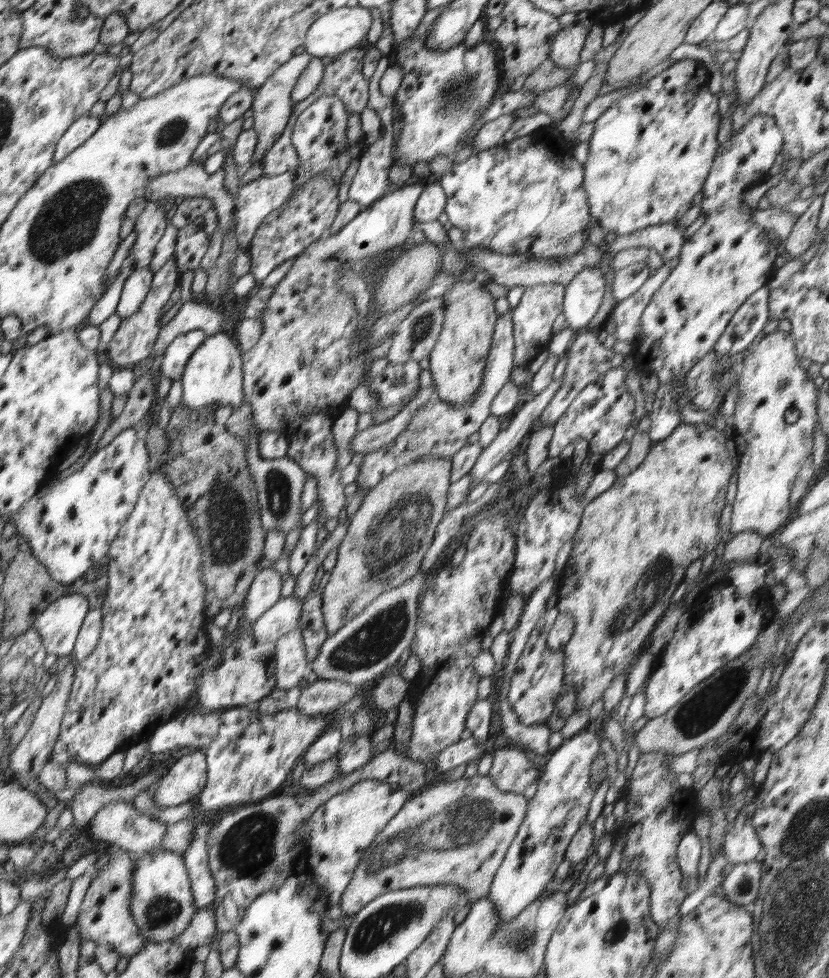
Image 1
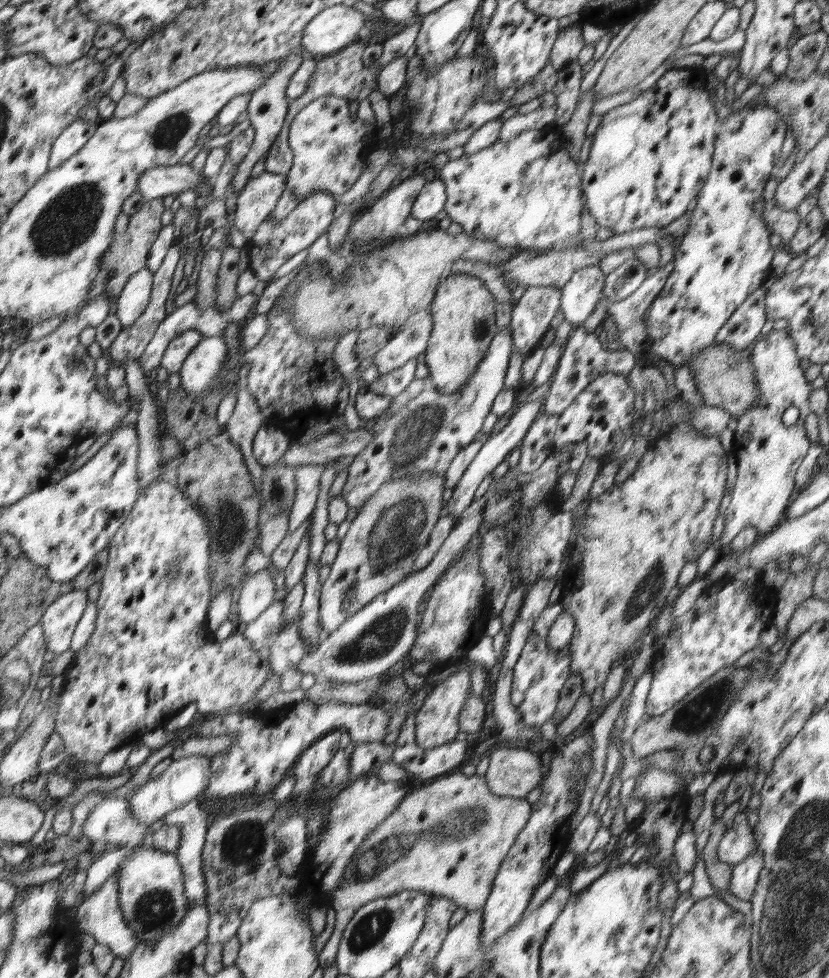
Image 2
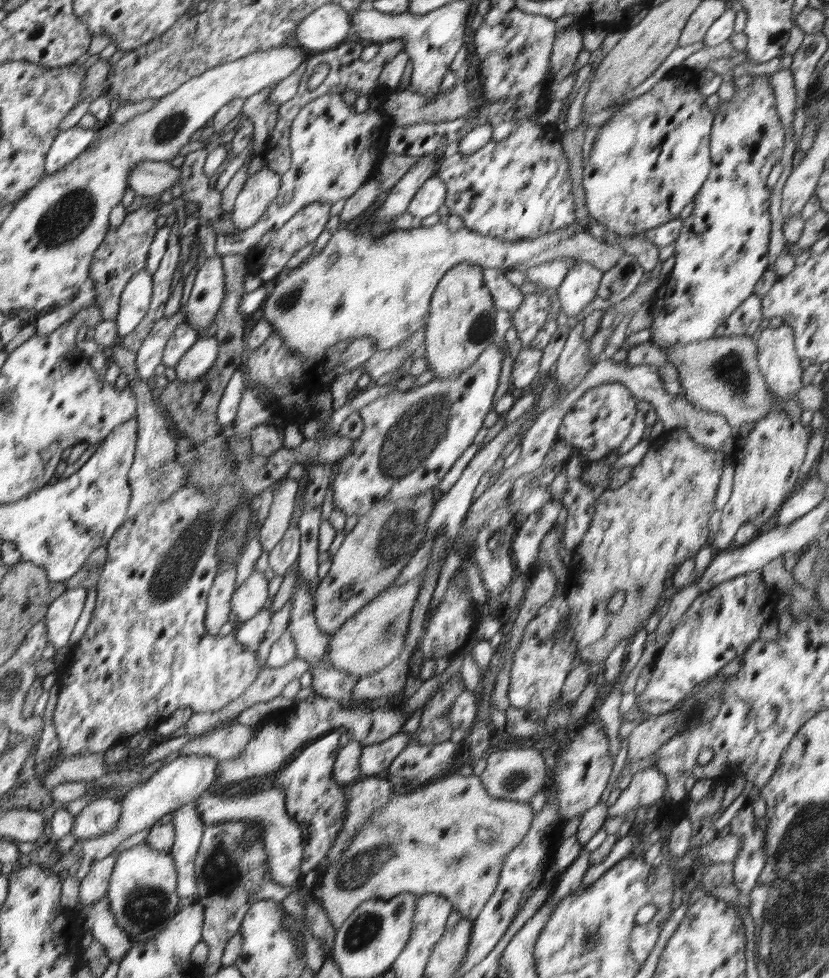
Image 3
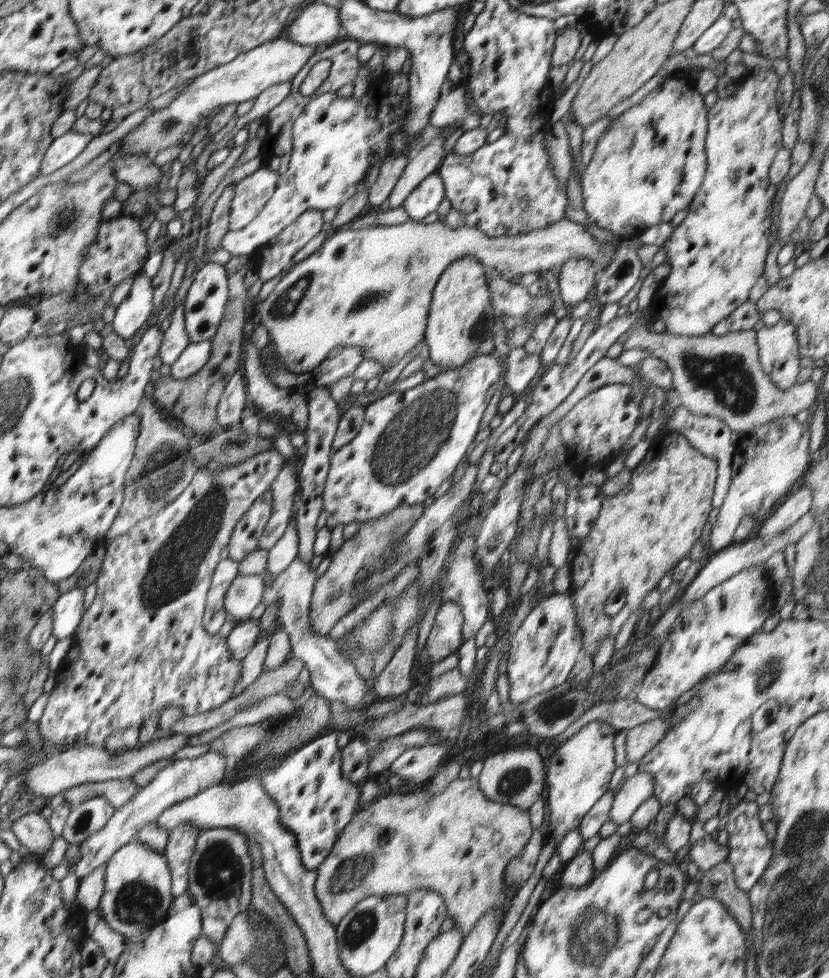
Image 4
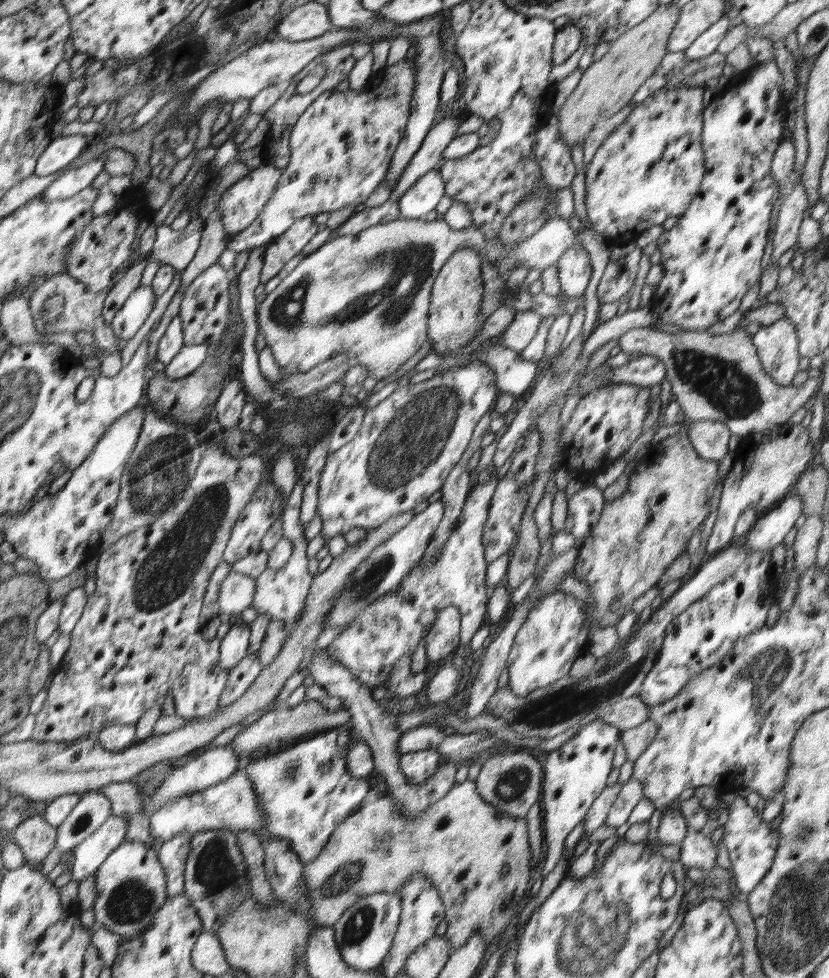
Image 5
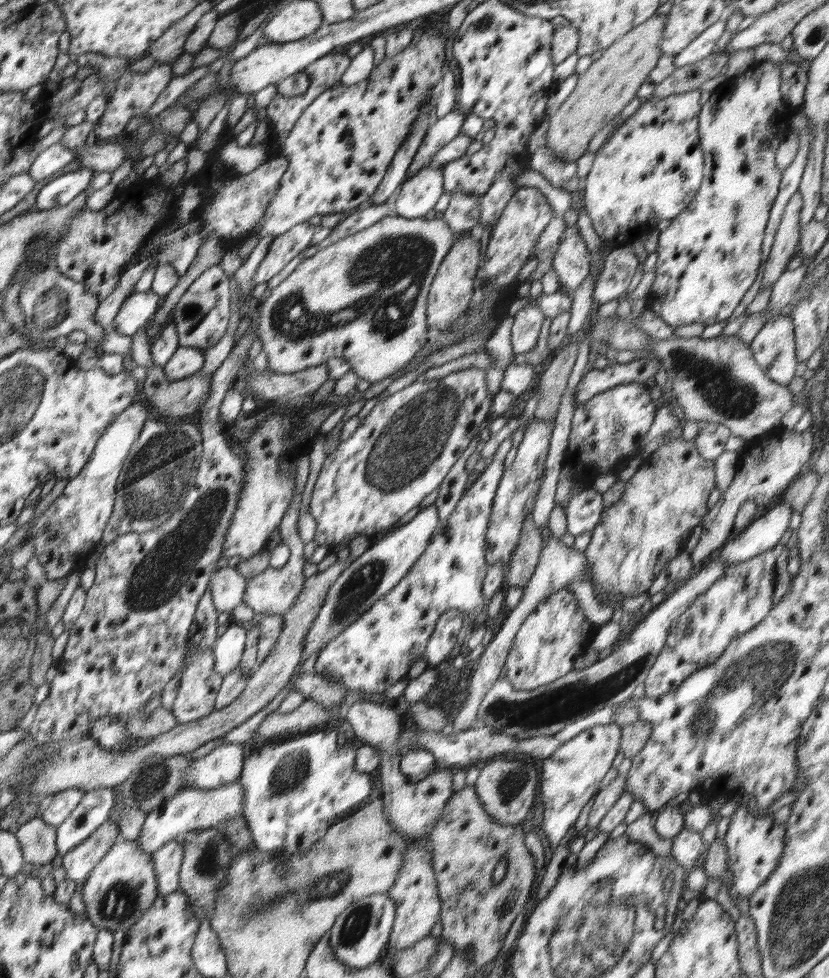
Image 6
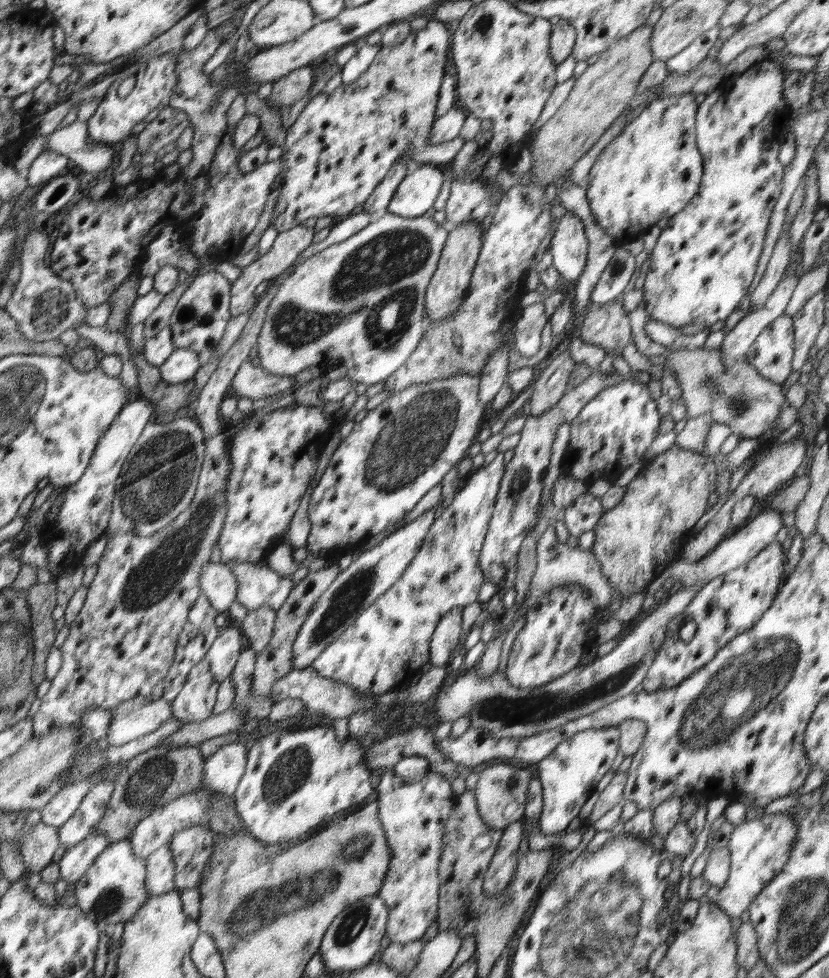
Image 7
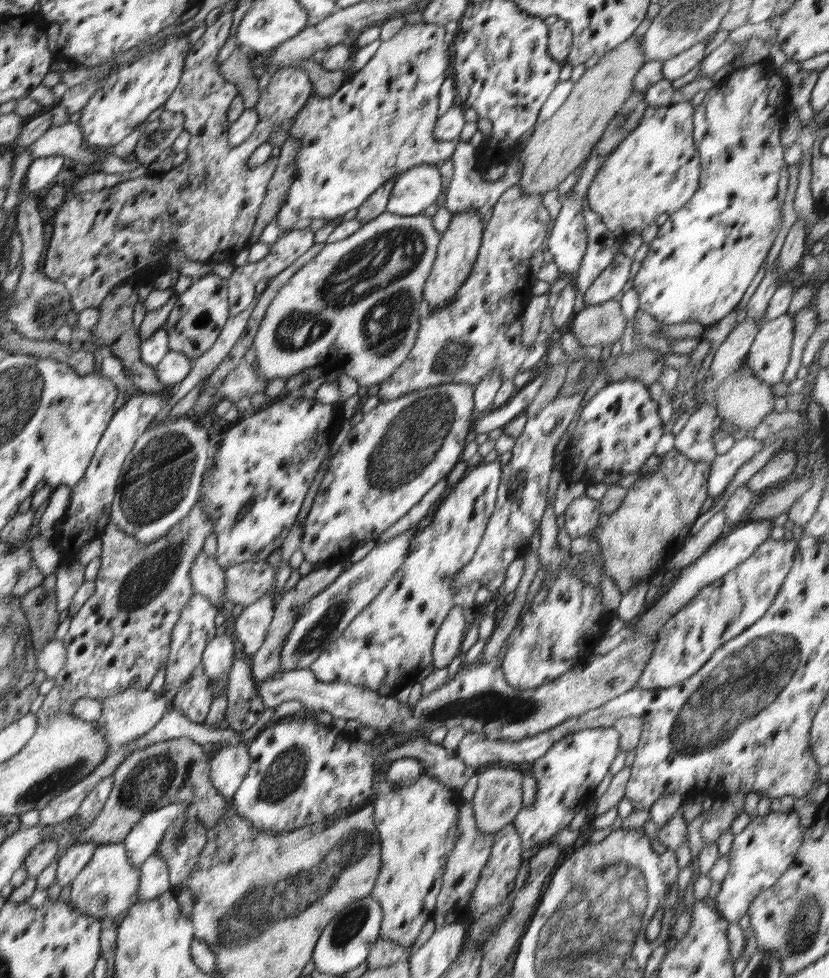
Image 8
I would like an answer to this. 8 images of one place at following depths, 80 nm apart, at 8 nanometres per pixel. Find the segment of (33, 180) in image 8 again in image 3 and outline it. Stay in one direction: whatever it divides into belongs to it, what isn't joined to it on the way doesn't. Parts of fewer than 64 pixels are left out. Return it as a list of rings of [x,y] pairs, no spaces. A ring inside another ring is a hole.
[[[78,125],[60,132],[47,152],[45,175],[61,170],[78,155],[82,154],[93,142],[96,128],[86,129]]]

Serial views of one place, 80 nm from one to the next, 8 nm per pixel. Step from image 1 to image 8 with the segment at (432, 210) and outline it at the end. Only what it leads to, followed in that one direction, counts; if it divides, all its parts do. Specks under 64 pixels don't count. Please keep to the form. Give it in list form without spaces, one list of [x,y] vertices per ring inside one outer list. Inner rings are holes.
[[[421,164],[399,174],[387,202],[386,210],[392,214],[414,216],[441,196],[441,174],[436,165]]]

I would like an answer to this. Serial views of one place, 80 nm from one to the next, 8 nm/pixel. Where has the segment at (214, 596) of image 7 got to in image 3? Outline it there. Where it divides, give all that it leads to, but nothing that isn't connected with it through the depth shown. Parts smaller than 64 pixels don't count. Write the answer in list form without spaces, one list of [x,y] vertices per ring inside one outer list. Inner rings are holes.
[[[253,571],[244,582],[236,588],[230,599],[230,608],[238,617],[237,623],[243,623],[262,611],[268,595],[269,573]]]

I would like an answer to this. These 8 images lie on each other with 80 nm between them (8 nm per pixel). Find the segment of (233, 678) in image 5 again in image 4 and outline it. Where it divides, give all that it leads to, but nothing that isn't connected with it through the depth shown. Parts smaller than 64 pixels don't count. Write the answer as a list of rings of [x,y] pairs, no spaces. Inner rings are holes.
[[[276,619],[276,621],[274,621],[270,627],[268,627],[262,634],[259,635],[257,643],[243,658],[241,675],[240,678],[235,682],[233,696],[238,696],[239,694],[245,692],[245,690],[266,669],[264,661],[267,655],[268,645],[270,644],[272,633],[275,633],[278,627],[280,627],[280,622]]]

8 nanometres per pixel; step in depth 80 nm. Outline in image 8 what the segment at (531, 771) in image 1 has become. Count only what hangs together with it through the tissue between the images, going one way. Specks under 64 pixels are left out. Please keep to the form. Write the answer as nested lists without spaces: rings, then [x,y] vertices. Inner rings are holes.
[[[488,767],[478,775],[478,789],[472,800],[473,815],[477,829],[486,834],[495,834],[504,826],[512,824],[514,817],[523,809],[522,772],[509,767]]]

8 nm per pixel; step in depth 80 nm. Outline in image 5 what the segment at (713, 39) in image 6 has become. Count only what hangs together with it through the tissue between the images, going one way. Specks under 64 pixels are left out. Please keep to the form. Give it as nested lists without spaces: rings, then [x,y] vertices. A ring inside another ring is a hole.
[[[726,14],[719,18],[710,28],[707,28],[694,40],[693,45],[686,48],[686,51],[684,51],[686,61],[695,61],[713,54],[731,25],[732,21]]]

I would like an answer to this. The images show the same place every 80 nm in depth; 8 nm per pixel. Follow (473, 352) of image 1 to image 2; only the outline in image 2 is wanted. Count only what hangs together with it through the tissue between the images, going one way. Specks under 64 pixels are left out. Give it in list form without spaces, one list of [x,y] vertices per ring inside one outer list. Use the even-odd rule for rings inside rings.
[[[447,274],[444,282],[440,284],[434,294],[432,304],[432,333],[428,339],[428,346],[425,350],[425,364],[429,370],[429,384],[442,394],[454,394],[460,390],[478,366],[480,360],[491,340],[496,336],[497,327],[495,320],[496,300],[494,296],[485,288],[484,282],[476,276],[470,274]]]

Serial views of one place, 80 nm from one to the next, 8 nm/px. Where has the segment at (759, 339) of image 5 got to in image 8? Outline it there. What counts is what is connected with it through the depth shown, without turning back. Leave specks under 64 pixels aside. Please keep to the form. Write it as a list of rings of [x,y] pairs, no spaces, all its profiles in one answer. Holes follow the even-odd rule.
[[[788,313],[766,322],[756,334],[744,360],[756,378],[770,386],[784,378],[791,353],[792,331],[792,316]]]

